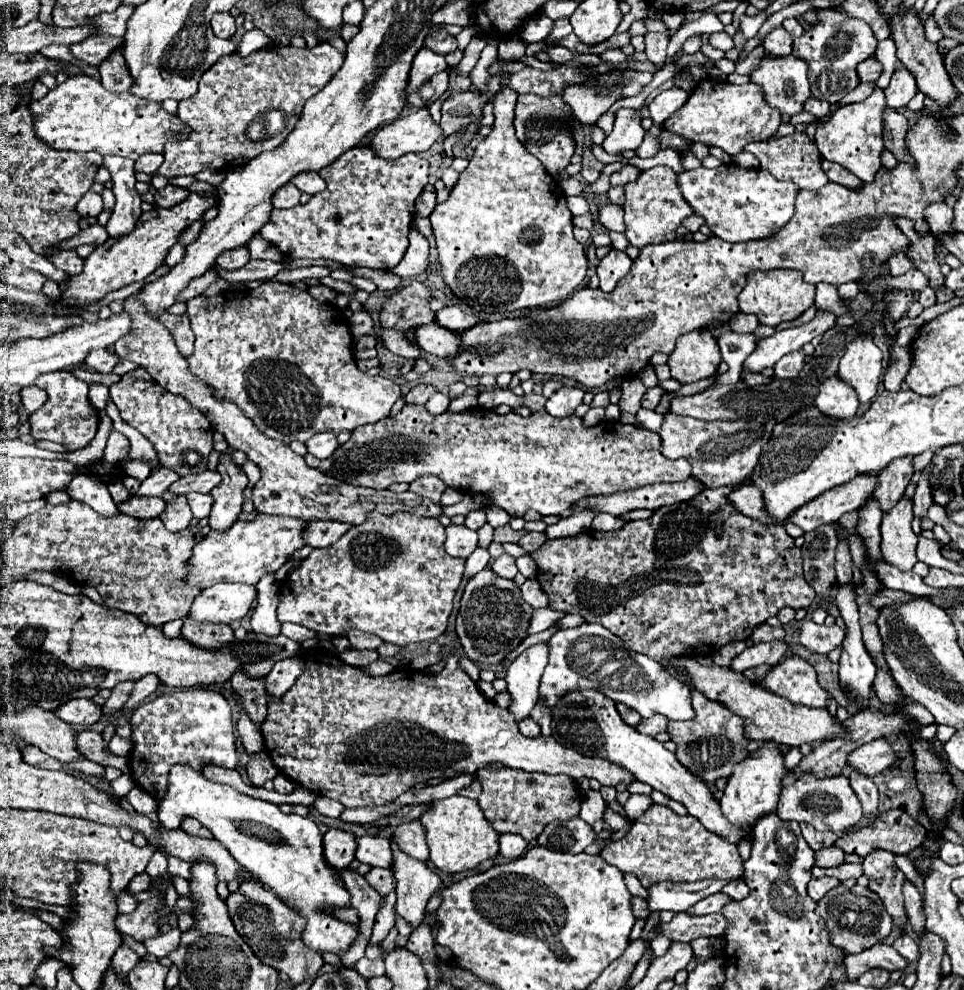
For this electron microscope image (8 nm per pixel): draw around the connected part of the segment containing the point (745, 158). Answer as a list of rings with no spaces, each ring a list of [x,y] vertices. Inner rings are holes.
[[[746,151],[735,155],[733,163],[744,169],[756,169],[760,166],[759,160],[753,154]]]

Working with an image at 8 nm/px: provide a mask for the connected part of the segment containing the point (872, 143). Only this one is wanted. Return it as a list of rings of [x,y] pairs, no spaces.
[[[875,87],[873,93],[861,101],[861,103],[851,103],[835,111],[829,119],[829,123],[821,125],[815,133],[815,143],[819,147],[819,153],[843,165],[847,171],[857,175],[861,181],[869,183],[875,179],[875,173],[881,167],[881,151],[883,151],[883,119],[881,113],[885,109],[885,95],[883,89]]]

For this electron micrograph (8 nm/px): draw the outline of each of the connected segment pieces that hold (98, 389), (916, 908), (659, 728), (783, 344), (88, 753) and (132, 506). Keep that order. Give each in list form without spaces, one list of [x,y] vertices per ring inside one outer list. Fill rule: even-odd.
[[[91,383],[89,385],[89,401],[95,409],[103,411],[107,407],[107,401],[109,401],[109,387],[101,385],[101,383]]]
[[[907,879],[903,883],[903,895],[905,895],[905,911],[907,917],[915,929],[915,933],[921,933],[925,929],[925,913],[923,913],[923,901],[915,885]]]
[[[653,715],[649,719],[641,719],[637,725],[637,731],[645,733],[645,735],[657,735],[663,733],[667,729],[667,717],[665,715]]]
[[[817,313],[813,321],[795,327],[795,329],[785,329],[777,331],[775,335],[761,339],[757,349],[745,359],[743,369],[751,373],[761,373],[765,367],[773,367],[783,355],[791,351],[799,351],[805,343],[809,343],[813,337],[823,335],[831,325],[835,325],[835,315],[831,313]]]
[[[77,731],[75,735],[75,743],[79,747],[79,753],[99,765],[111,765],[111,767],[117,767],[121,769],[123,773],[129,773],[129,761],[125,757],[115,757],[111,751],[107,751],[103,747],[103,737],[101,733],[95,733],[95,731]]]
[[[133,495],[129,501],[119,505],[119,511],[131,515],[135,519],[155,519],[165,511],[167,503],[161,497],[137,497]]]

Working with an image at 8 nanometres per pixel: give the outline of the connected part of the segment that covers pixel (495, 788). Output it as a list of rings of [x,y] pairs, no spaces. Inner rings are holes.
[[[495,763],[479,769],[477,779],[483,787],[477,803],[483,809],[489,825],[497,833],[519,833],[527,841],[535,841],[543,833],[543,827],[551,821],[569,821],[571,817],[577,817],[581,801],[585,799],[585,793],[579,791],[567,775],[511,771],[509,767]]]

